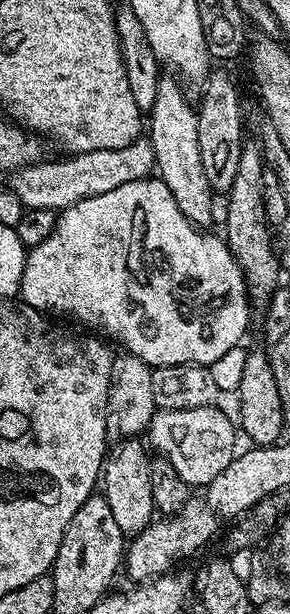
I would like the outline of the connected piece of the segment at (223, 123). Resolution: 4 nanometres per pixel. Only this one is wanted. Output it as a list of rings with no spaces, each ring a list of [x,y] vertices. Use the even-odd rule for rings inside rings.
[[[217,69],[210,70],[207,78],[204,80],[203,86],[205,86],[205,88],[201,91],[201,104],[198,102],[195,107],[197,124],[199,125],[199,157],[203,160],[203,173],[207,173],[209,186],[213,188],[214,192],[227,193],[231,189],[231,183],[234,180],[235,172],[238,170],[240,151],[243,144],[243,137],[241,137],[241,97],[237,93],[236,81],[225,71],[217,71]]]

